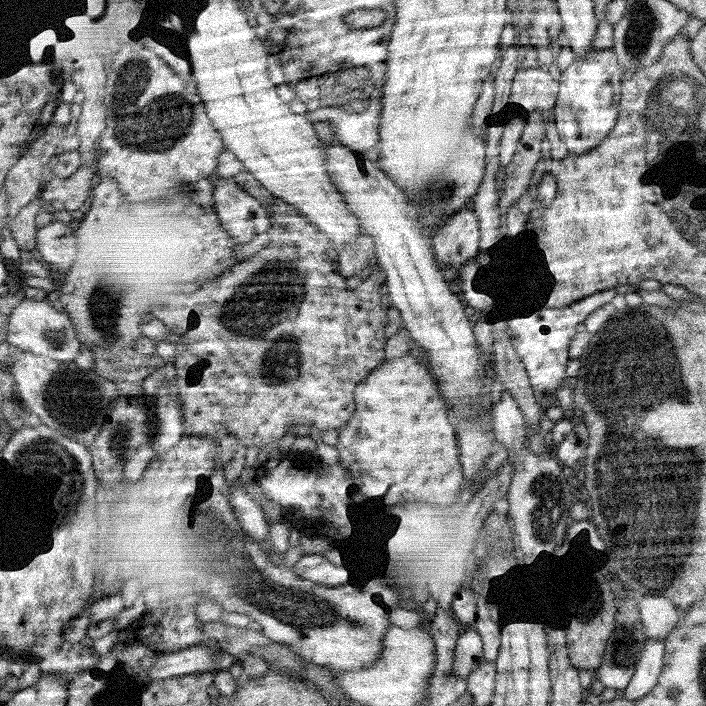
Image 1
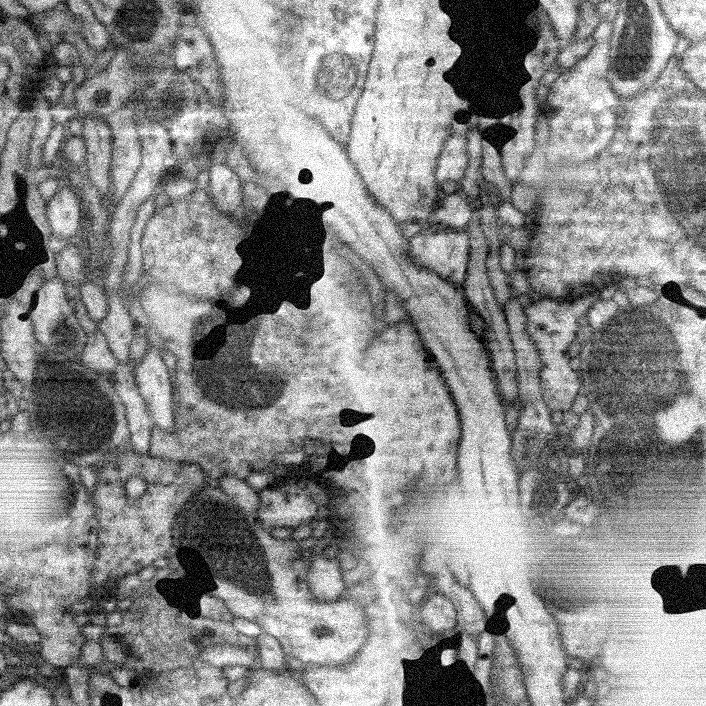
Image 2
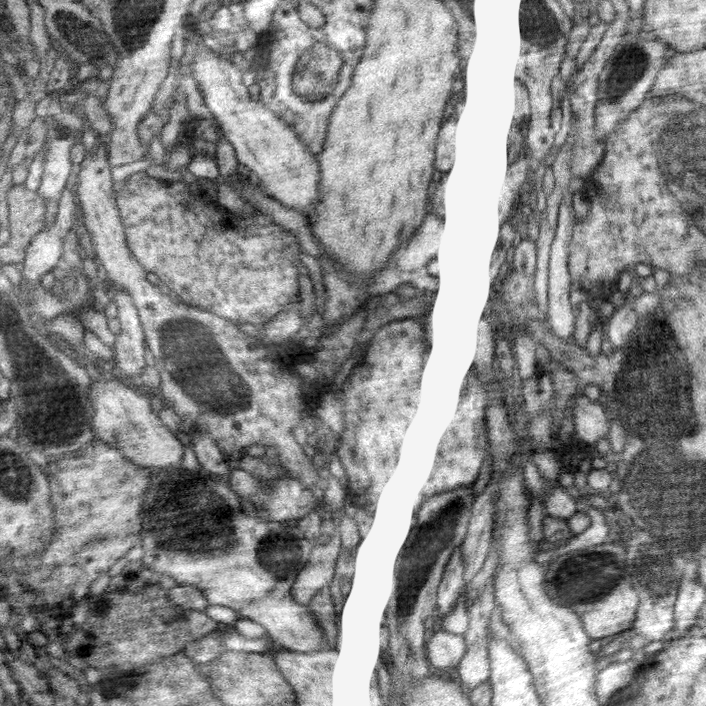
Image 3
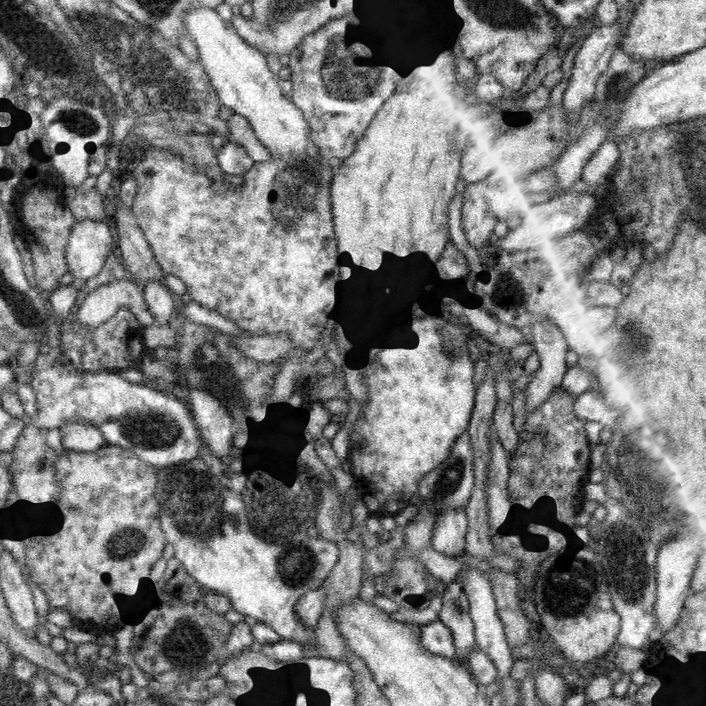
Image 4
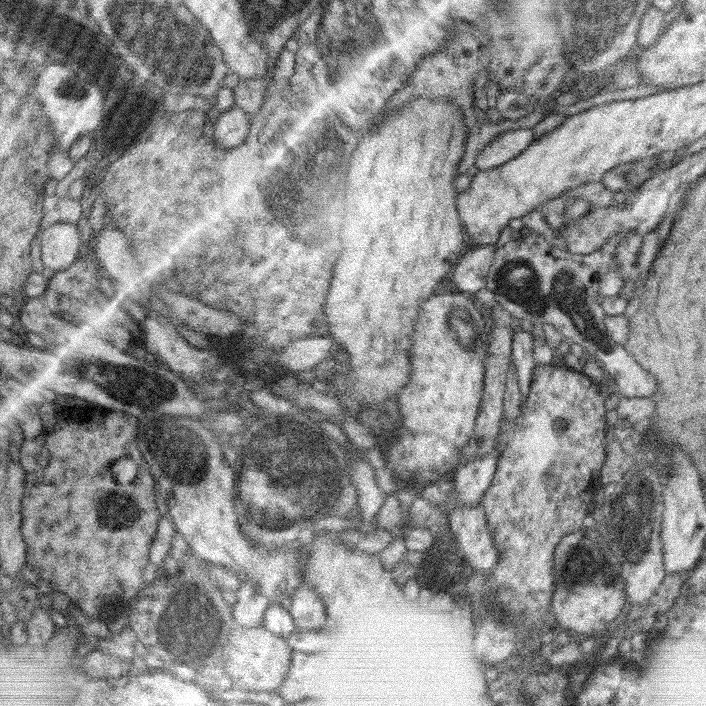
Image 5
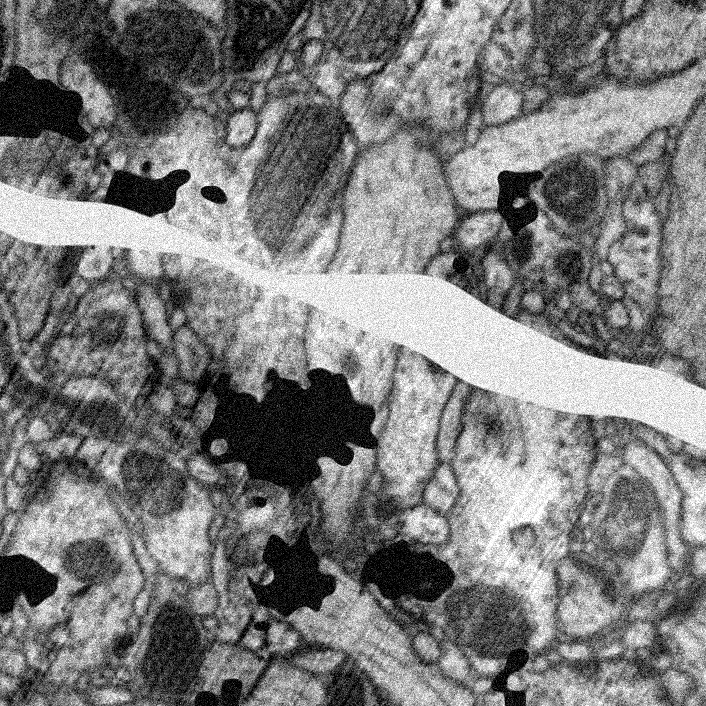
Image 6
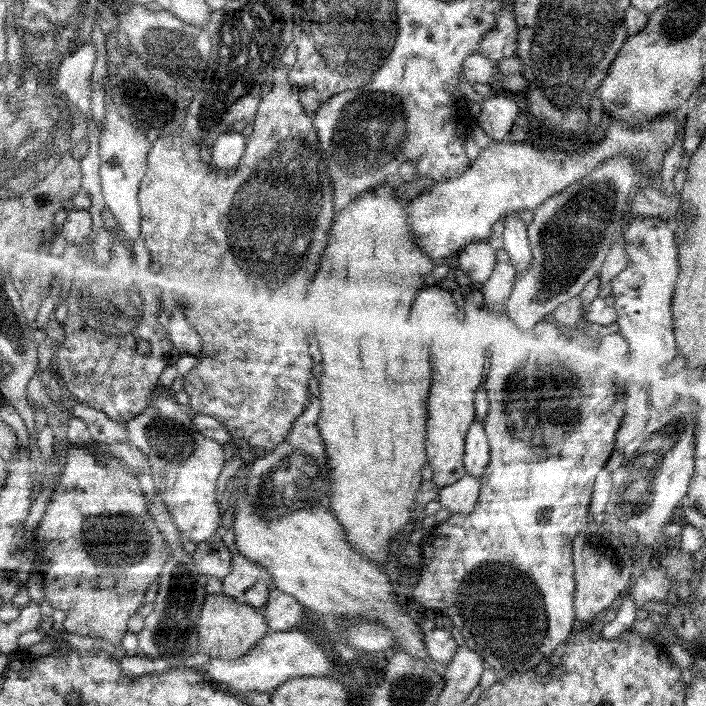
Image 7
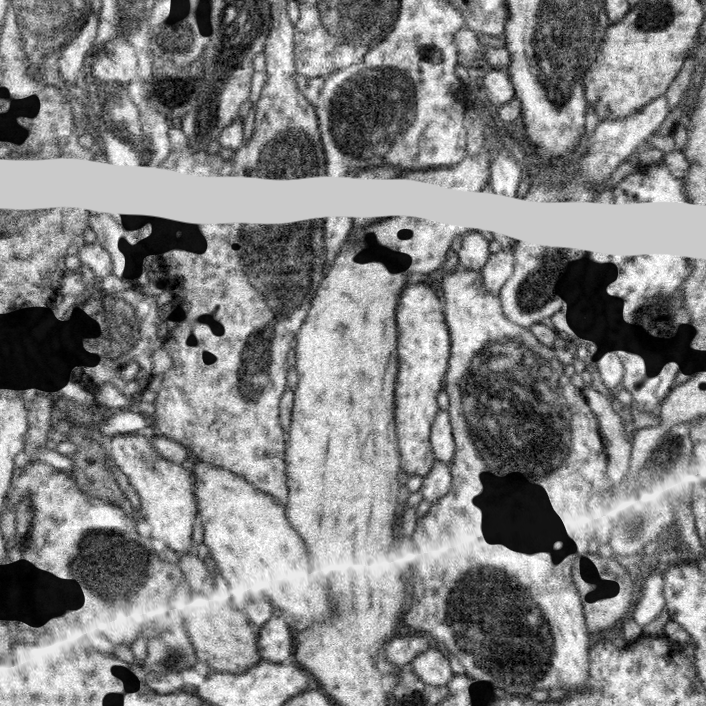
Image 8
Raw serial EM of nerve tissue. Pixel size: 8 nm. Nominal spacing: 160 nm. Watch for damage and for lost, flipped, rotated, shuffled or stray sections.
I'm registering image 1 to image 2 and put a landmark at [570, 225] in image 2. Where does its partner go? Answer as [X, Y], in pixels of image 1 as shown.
[572, 229]

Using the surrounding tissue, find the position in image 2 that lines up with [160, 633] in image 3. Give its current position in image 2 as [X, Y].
[190, 640]

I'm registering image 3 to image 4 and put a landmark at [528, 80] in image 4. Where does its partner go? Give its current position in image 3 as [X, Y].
[546, 81]

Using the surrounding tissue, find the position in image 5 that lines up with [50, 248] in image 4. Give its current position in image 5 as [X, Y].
[9, 245]

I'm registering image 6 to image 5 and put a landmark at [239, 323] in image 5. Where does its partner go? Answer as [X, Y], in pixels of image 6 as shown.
[237, 357]

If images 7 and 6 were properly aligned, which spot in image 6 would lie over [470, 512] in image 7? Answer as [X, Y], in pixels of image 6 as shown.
[440, 528]

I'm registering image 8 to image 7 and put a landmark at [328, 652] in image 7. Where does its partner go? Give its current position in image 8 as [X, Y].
[328, 675]

